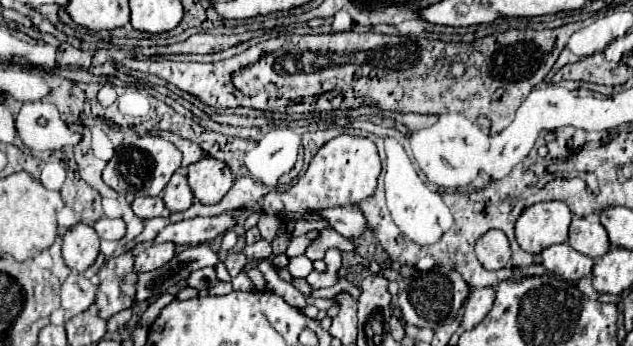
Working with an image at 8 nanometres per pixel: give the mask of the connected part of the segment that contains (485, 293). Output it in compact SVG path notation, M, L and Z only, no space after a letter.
M486 286L486 288L474 288L470 292L470 298L466 300L464 306L464 318L460 328L462 330L470 330L474 328L492 308L494 304L494 296L496 296L496 288L494 286Z

